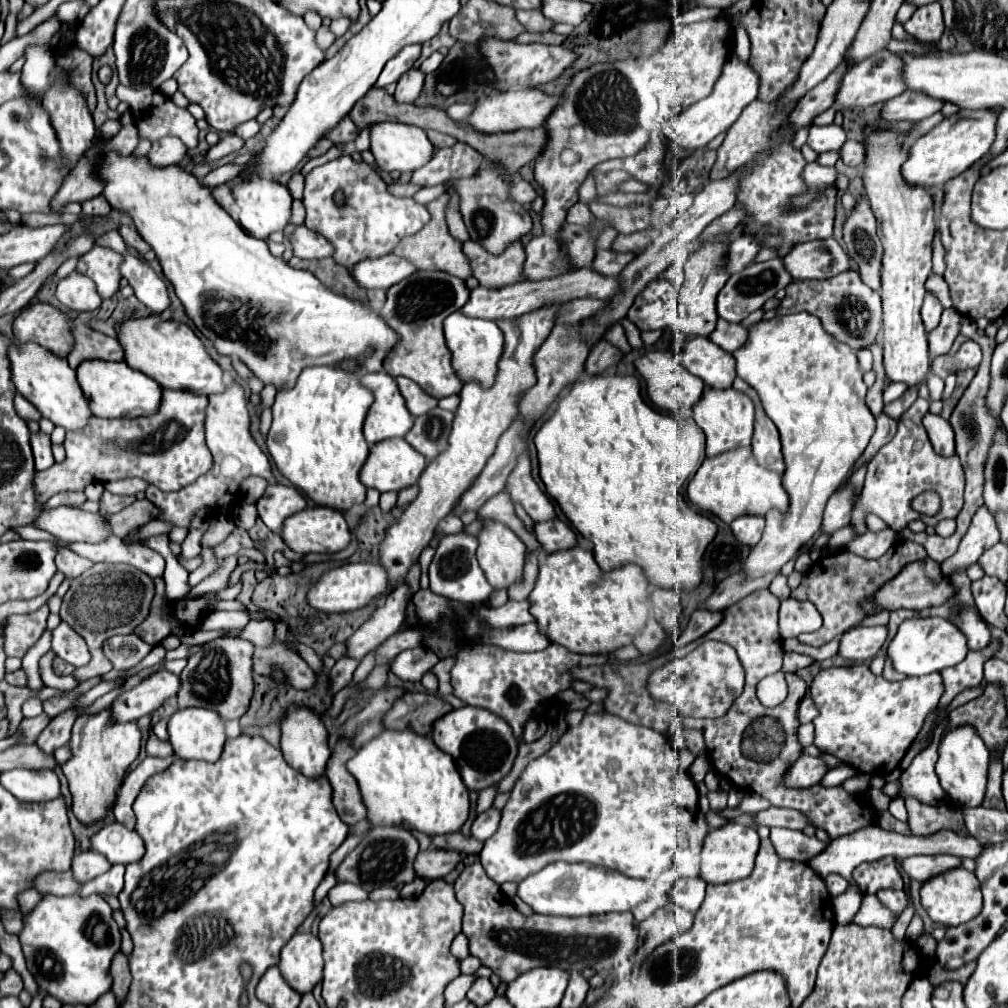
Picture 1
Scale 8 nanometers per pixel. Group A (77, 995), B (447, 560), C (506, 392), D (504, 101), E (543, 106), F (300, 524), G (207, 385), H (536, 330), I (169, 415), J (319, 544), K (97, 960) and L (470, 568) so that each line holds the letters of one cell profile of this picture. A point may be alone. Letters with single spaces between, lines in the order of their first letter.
A K
B L
C H
D E
F J
G
I

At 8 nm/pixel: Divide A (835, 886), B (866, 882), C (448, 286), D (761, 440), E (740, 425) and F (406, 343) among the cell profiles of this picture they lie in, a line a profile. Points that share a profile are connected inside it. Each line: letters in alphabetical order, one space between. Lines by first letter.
A
B
C F
D
E

